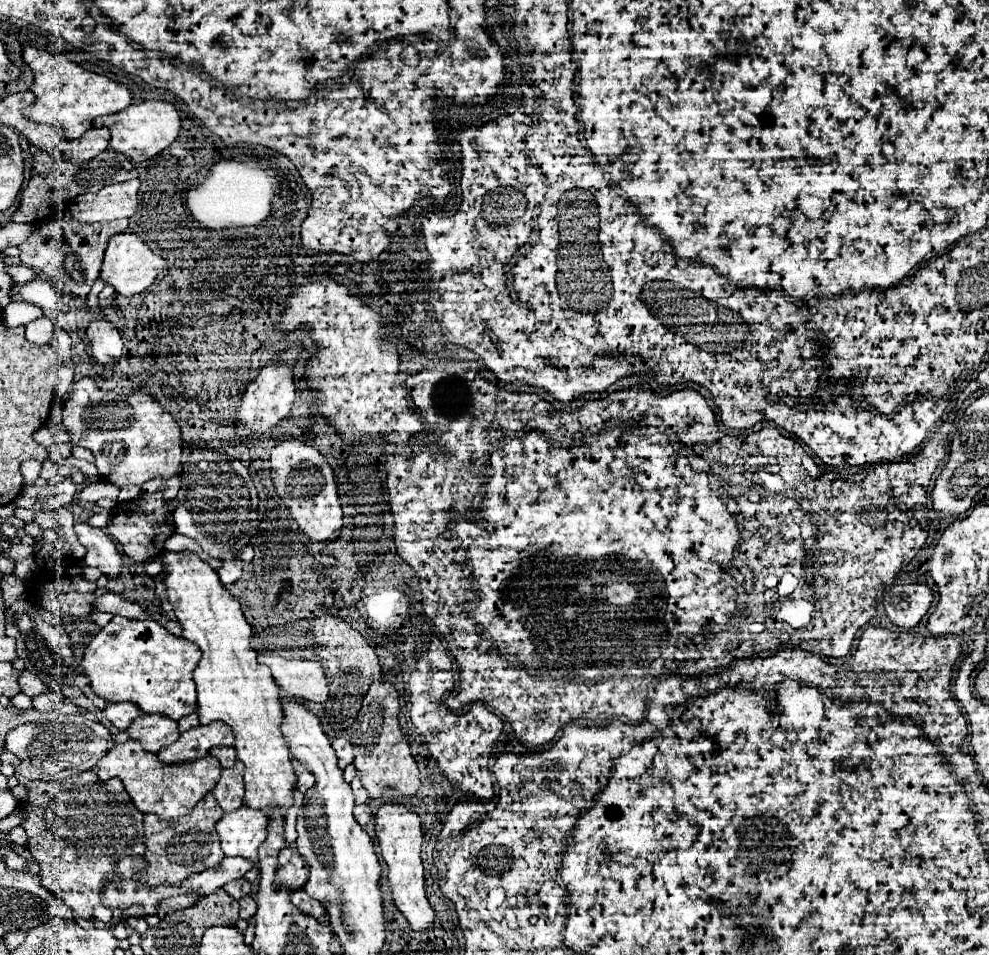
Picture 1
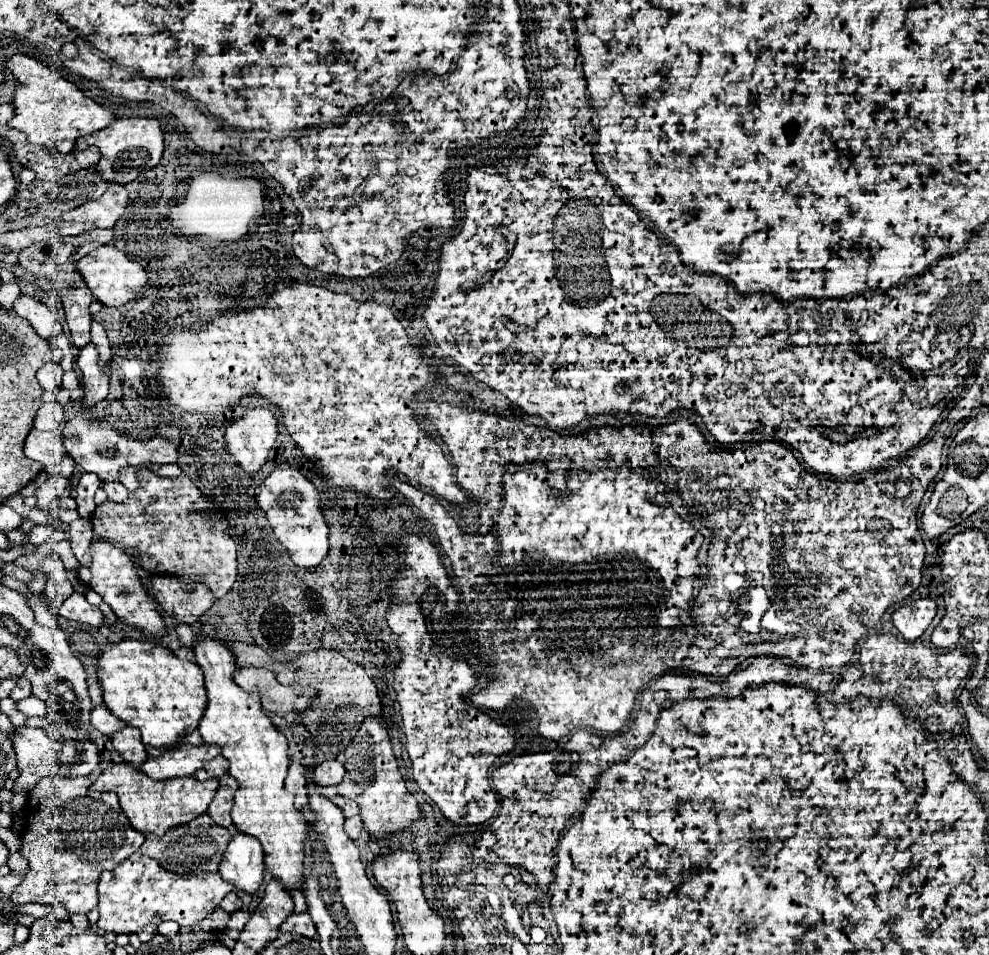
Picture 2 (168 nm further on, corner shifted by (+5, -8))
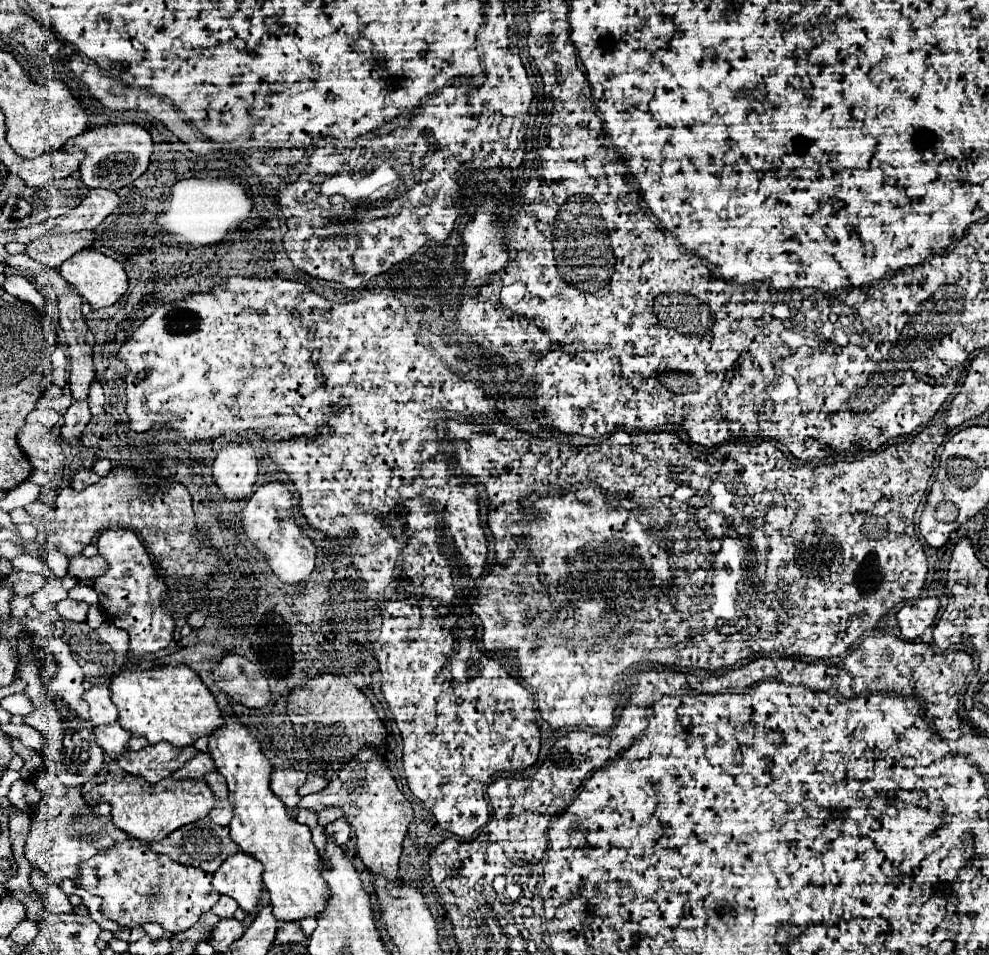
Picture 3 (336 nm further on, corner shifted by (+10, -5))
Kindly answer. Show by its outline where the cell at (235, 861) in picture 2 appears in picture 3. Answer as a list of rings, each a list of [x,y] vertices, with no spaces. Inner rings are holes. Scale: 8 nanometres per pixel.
[[[239,850],[221,864],[221,868],[213,874],[211,884],[219,894],[231,896],[247,914],[251,914],[261,900],[261,872],[261,862]]]

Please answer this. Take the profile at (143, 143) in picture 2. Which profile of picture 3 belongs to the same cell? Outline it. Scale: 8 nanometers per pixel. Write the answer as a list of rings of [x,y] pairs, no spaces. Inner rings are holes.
[[[107,124],[87,128],[83,134],[71,138],[63,146],[67,152],[83,150],[87,156],[81,162],[81,180],[89,188],[123,188],[137,180],[149,166],[149,158],[153,154],[153,140],[147,128],[139,124]]]

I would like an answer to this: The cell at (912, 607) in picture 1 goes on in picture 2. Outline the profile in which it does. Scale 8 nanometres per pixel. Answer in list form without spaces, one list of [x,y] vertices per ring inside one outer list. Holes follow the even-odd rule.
[[[930,597],[916,599],[916,601],[910,599],[898,611],[894,611],[892,623],[896,625],[896,629],[902,633],[906,641],[916,641],[918,637],[924,635],[924,631],[932,623],[936,609],[938,605]]]

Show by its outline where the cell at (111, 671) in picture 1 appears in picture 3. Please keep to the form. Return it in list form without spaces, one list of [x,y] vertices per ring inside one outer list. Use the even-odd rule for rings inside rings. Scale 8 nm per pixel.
[[[125,664],[121,670],[111,674],[109,682],[111,700],[119,710],[119,724],[133,736],[145,736],[149,744],[165,740],[177,748],[191,746],[197,738],[207,736],[223,724],[215,696],[185,664],[155,668]]]

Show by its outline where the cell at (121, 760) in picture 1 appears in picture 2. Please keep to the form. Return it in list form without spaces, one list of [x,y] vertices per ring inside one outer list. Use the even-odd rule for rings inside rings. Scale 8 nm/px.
[[[112,763],[108,765],[100,777],[92,783],[92,791],[106,793],[112,791],[120,799],[120,807],[126,813],[130,825],[140,831],[140,833],[154,833],[154,835],[164,835],[168,829],[186,825],[198,815],[206,813],[210,801],[214,799],[214,793],[218,789],[218,781],[198,781],[194,777],[176,777],[176,779],[166,779],[166,781],[154,781],[140,769],[136,769],[130,763]]]

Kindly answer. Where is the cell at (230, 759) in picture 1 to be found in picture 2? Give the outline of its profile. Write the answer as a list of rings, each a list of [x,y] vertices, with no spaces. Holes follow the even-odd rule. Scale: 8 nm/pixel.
[[[218,755],[216,759],[208,761],[206,767],[198,769],[198,771],[194,773],[194,777],[196,777],[198,781],[206,781],[206,779],[220,779],[220,777],[226,775],[226,773],[228,773],[228,761],[226,761],[226,757]]]

